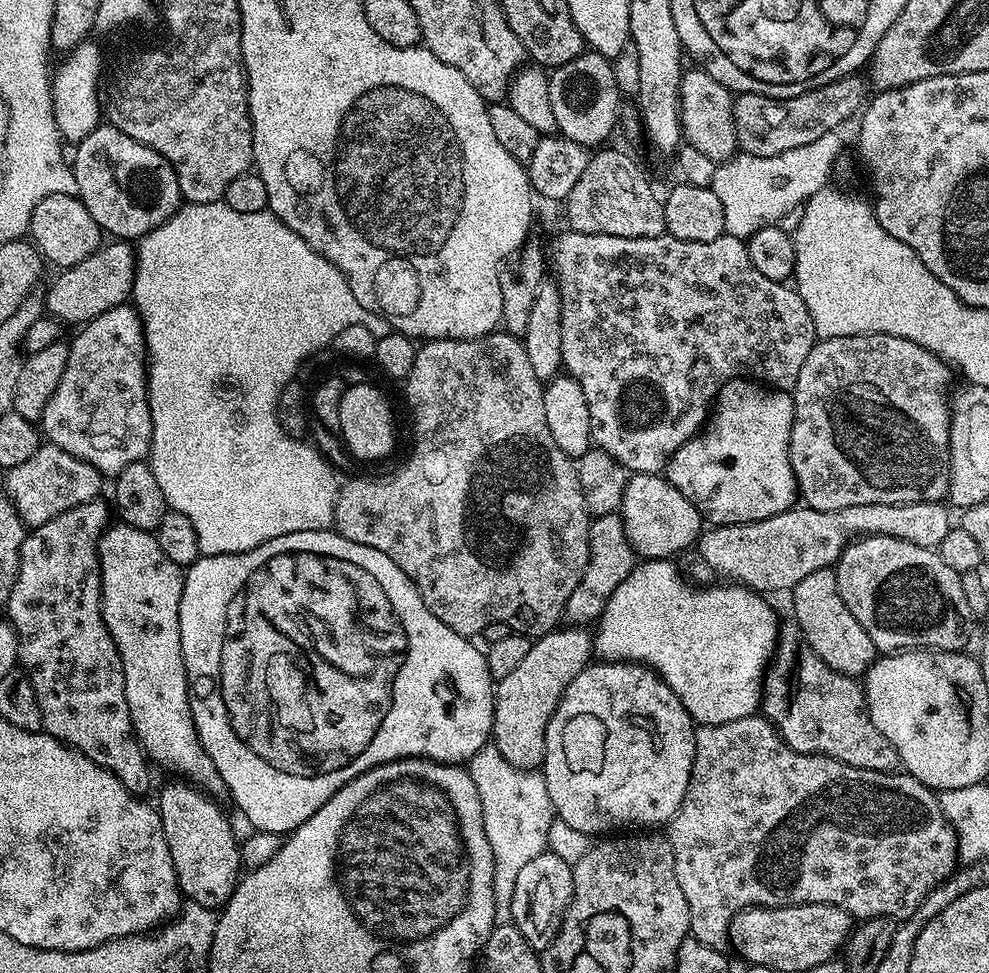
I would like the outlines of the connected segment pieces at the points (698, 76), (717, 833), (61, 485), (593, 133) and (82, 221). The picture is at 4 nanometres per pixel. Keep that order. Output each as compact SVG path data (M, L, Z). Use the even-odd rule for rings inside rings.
M703 70L685 71L680 77L680 131L683 139L694 150L702 150L717 162L727 162L737 155L734 130L733 93L722 82L710 78Z
M753 714L725 724L702 724L696 728L694 766L690 782L686 786L682 806L678 806L678 810L666 825L666 835L674 850L674 870L678 886L682 886L682 895L690 906L691 935L706 946L719 949L725 947L730 922L743 908L781 908L787 904L839 904L846 906L857 921L886 916L899 922L915 914L920 903L958 868L955 830L940 809L940 801L933 789L918 783L913 776L901 774L899 771L862 770L829 756L794 750L776 733L774 725L763 714Z
M47 442L41 443L40 449L26 458L22 466L7 469L5 476L8 476L4 480L4 488L8 491L6 498L29 529L42 526L50 522L50 518L58 518L58 514L101 495L99 470L90 466L90 462L82 462L82 458L74 458L74 454L66 454L66 450Z
M585 50L578 58L551 69L548 85L550 107L554 110L554 122L559 135L565 136L570 142L578 142L585 149L592 150L603 145L607 141L604 139L618 128L622 93L618 82L614 82L614 70L609 57Z
M50 194L42 198L42 202L34 206L34 214L30 214L28 236L41 257L49 265L57 264L57 269L60 270L78 266L78 262L90 258L90 254L102 247L102 233L98 222L90 218L90 210L86 210L77 195Z

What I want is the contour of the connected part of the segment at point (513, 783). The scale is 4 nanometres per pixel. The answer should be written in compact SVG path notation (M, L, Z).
M485 746L466 764L470 778L482 802L482 822L490 850L494 854L494 902L497 924L511 921L510 902L518 870L546 851L550 826L554 819L550 790L546 790L543 771L515 768L495 746Z

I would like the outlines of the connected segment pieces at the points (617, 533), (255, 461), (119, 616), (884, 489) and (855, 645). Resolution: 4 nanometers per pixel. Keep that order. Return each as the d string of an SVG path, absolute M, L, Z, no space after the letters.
M616 512L595 517L589 523L588 533L590 534L588 565L582 574L582 582L574 586L574 594L570 594L564 607L562 620L568 626L588 626L599 621L606 602L610 602L610 594L614 594L614 590L618 590L618 586L626 582L626 578L638 563L636 550L628 541L624 523L620 521Z
M222 202L214 204L185 203L165 224L158 226L150 234L141 236L136 254L136 281L132 287L131 303L140 313L140 321L144 327L144 350L148 366L148 405L150 406L150 422L152 423L152 444L148 448L148 456L152 465L154 478L158 478L158 486L162 486L164 501L171 511L186 514L194 525L194 534L198 536L201 556L229 556L235 552L249 552L259 544L270 542L282 534L294 534L302 530L331 529L334 524L334 506L338 491L338 479L332 468L311 448L303 444L303 439L286 434L278 422L276 403L280 390L286 384L293 383L300 363L307 356L315 354L319 348L327 349L333 338L346 326L361 324L376 337L386 335L390 329L386 318L366 310L354 298L354 290L346 282L346 278L326 257L318 254L290 226L286 226L270 211L258 214L238 214L238 210L230 210Z
M123 522L113 523L105 528L104 535L100 538L100 613L110 630L110 638L114 638L114 646L122 658L122 670L126 678L126 702L130 706L133 733L136 739L140 741L141 746L144 747L145 756L148 757L153 765L161 764L166 771L176 772L172 774L183 778L187 783L216 798L219 797L219 792L223 793L225 791L224 783L214 766L214 762L210 758L210 754L206 754L206 750L200 745L200 739L196 737L196 727L194 726L194 718L192 717L190 702L188 701L188 675L186 674L186 666L182 658L182 638L180 637L180 603L182 602L183 589L184 572L177 564L170 562L170 558L166 558L166 554L162 554L162 546L158 546L153 533L143 532Z
M863 332L842 338L817 339L816 345L810 350L810 355L806 357L806 363L802 365L802 370L798 373L798 382L790 390L794 402L794 422L790 430L788 453L790 454L790 466L794 470L799 499L814 510L846 510L850 506L866 506L867 504L943 501L948 495L949 462L948 418L950 408L946 403L946 393L953 387L952 376L954 377L954 372L948 361L941 360L930 350L926 350L906 338L898 338L894 334Z
M832 568L814 570L814 574L806 574L802 582L798 582L790 589L792 596L792 612L794 622L802 630L804 640L812 647L814 654L830 666L838 674L846 674L853 678L860 678L865 675L874 661L878 659L878 650L862 630L858 618L846 610L846 602L838 595L836 585L836 574Z

